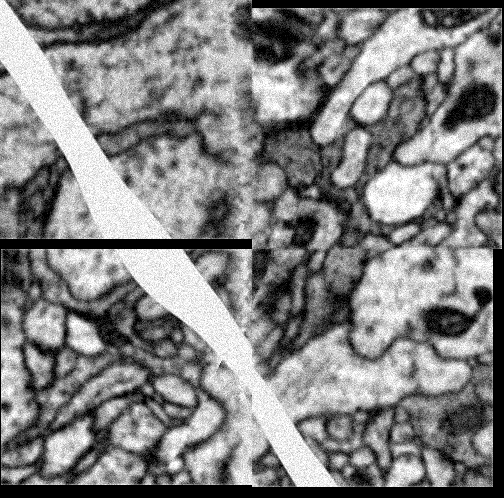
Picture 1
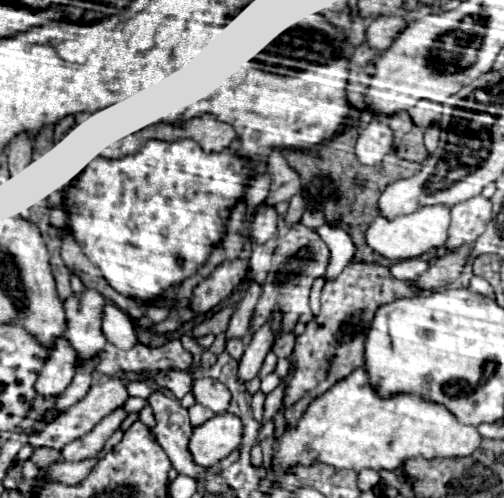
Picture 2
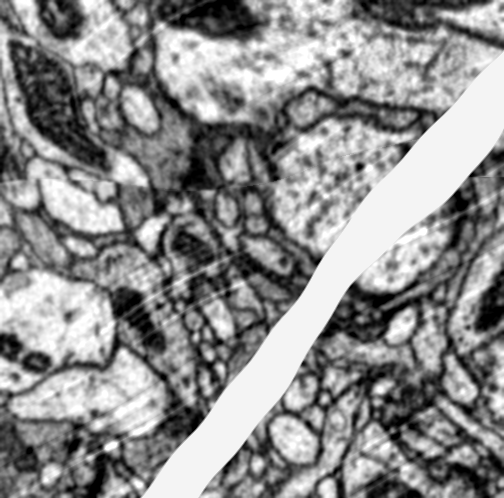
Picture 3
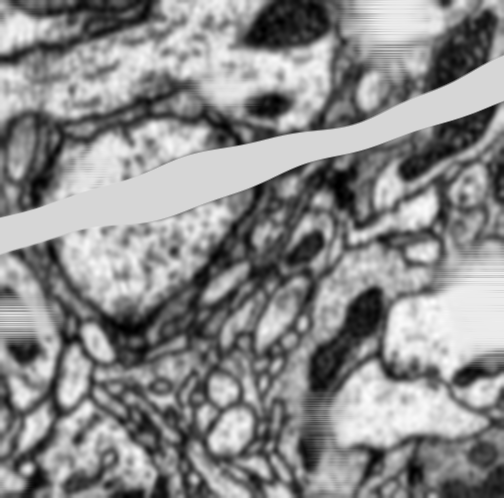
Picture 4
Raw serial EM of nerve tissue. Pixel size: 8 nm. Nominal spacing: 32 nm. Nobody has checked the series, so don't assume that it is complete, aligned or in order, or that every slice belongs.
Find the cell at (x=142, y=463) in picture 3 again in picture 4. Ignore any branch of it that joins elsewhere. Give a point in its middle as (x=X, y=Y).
(x=346, y=318)

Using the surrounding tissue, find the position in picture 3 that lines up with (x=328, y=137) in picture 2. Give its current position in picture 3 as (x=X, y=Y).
(x=185, y=106)

